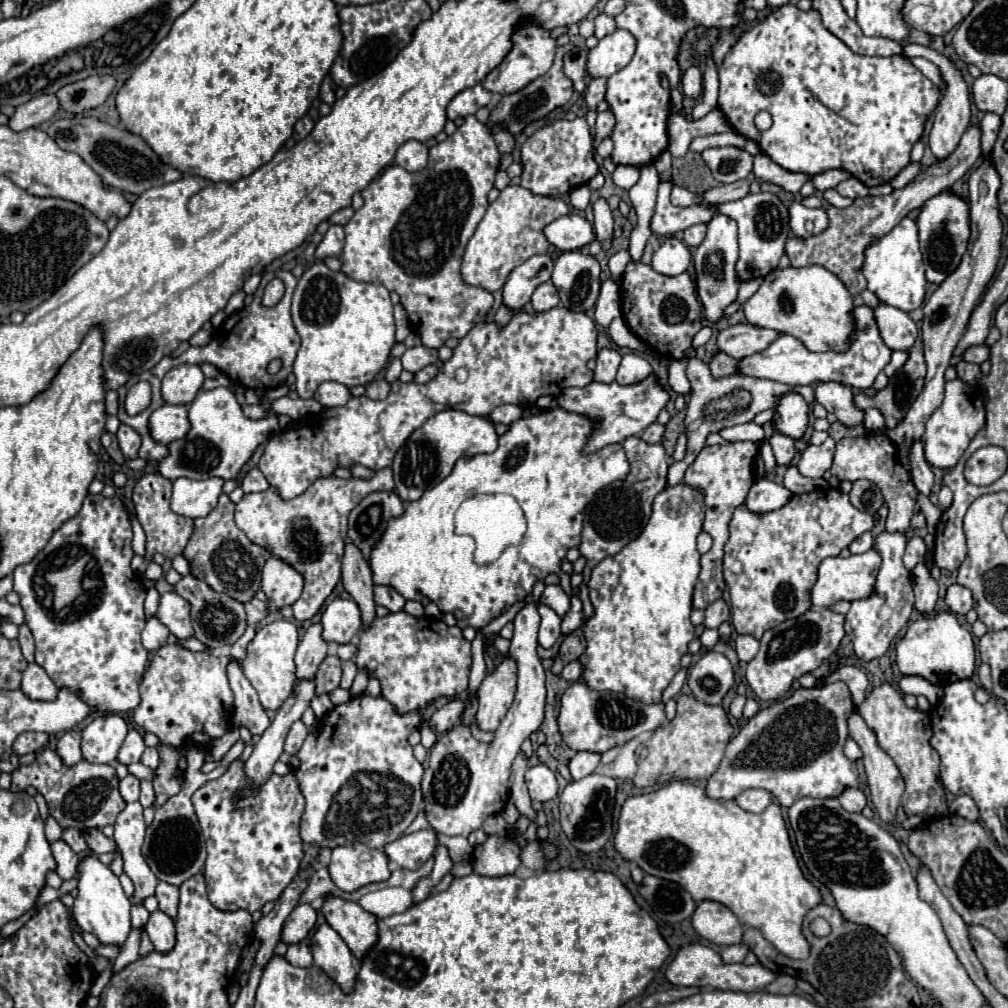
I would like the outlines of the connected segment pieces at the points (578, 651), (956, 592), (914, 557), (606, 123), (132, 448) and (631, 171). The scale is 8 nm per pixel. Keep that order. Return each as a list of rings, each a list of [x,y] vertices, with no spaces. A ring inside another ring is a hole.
[[[574,630],[572,634],[568,634],[560,646],[560,652],[554,658],[554,666],[552,666],[552,674],[558,676],[558,672],[562,672],[562,668],[568,662],[578,660],[578,656],[582,656],[582,652],[586,650],[586,640],[582,636],[582,630]]]
[[[960,584],[948,586],[944,602],[948,604],[952,614],[966,614],[968,610],[972,610],[972,594],[968,588],[964,588]]]
[[[914,536],[908,540],[908,546],[906,546],[906,552],[904,552],[904,566],[908,570],[912,570],[926,554],[926,544],[920,536]]]
[[[600,112],[598,118],[596,118],[596,138],[594,138],[594,146],[598,146],[598,140],[610,136],[614,128],[614,116],[606,116],[606,112]]]
[[[120,424],[118,432],[116,432],[116,438],[120,442],[120,450],[126,458],[138,458],[138,432],[134,432],[128,424]]]
[[[616,166],[616,170],[612,172],[614,184],[624,190],[630,190],[638,182],[638,176],[640,176],[638,168],[630,168],[630,166]]]

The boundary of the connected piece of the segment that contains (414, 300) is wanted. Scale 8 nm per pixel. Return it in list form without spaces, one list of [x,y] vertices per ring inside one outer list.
[[[466,116],[466,122],[444,142],[430,148],[428,166],[422,172],[408,172],[396,164],[388,166],[364,190],[364,206],[354,212],[344,226],[346,246],[340,256],[342,272],[358,282],[376,282],[400,296],[412,328],[424,346],[440,348],[448,338],[464,338],[478,322],[486,318],[494,304],[492,292],[480,286],[468,286],[462,280],[460,264],[468,240],[480,224],[488,208],[488,192],[494,188],[494,178],[500,164],[500,152],[494,144],[492,132],[476,116]]]

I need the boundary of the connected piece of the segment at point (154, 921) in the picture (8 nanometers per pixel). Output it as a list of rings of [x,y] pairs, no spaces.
[[[154,910],[148,918],[148,924],[144,926],[144,930],[148,932],[154,950],[158,952],[170,952],[170,948],[174,948],[176,944],[176,932],[174,932],[174,920],[170,916],[166,916],[162,910]]]

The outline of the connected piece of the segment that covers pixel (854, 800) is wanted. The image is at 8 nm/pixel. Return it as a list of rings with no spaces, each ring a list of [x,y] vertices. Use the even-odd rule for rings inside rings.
[[[846,788],[840,796],[838,796],[842,808],[846,808],[848,812],[862,812],[862,808],[866,806],[866,796],[862,790],[858,788]]]

